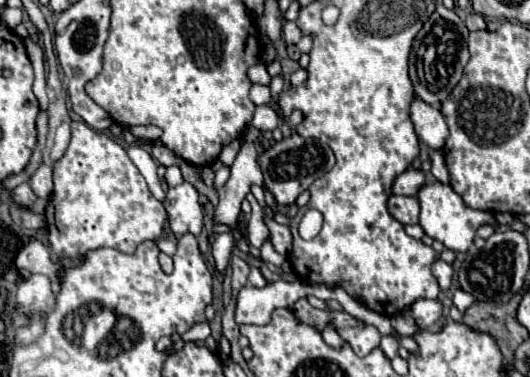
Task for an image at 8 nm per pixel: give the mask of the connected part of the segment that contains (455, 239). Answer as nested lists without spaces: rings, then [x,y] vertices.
[[[427,181],[419,193],[417,193],[419,205],[421,205],[421,215],[419,215],[419,225],[423,231],[431,237],[441,241],[447,249],[453,251],[467,251],[469,245],[473,243],[475,231],[483,223],[493,223],[493,215],[485,211],[475,211],[463,203],[463,199],[451,189],[451,185],[445,185],[441,181]]]

